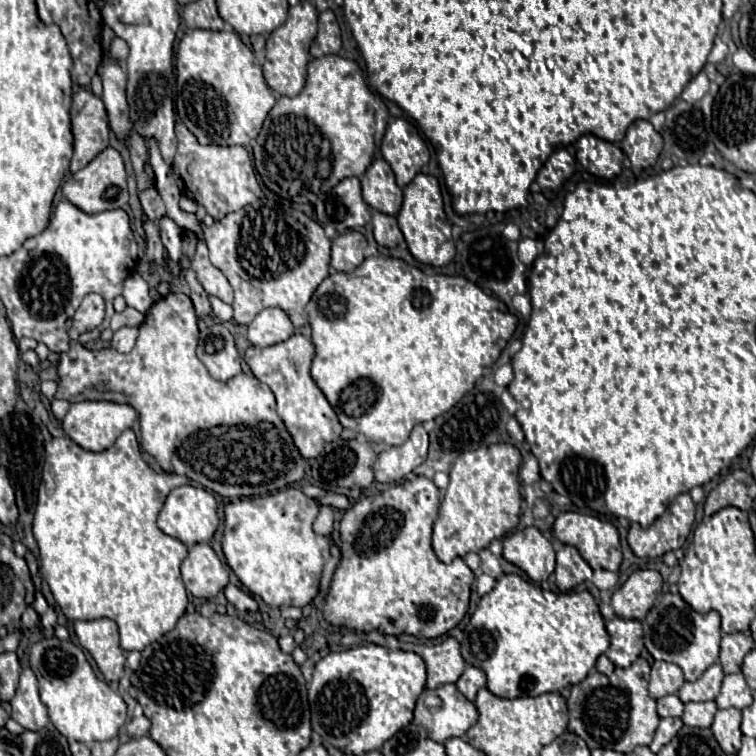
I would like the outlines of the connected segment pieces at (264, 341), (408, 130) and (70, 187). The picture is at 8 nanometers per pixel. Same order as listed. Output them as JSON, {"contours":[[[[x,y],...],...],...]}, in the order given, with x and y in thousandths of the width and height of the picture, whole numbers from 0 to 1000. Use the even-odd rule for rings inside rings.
{"contours":[[[[369,406],[348,409],[332,427],[329,427],[329,443],[327,448],[337,459],[356,459],[372,451],[380,451],[390,440],[388,427],[380,422],[380,417]]],[[[520,157],[512,165],[504,205],[517,218],[525,245],[533,250],[567,213],[567,197],[549,165],[536,157]]],[[[149,194],[136,197],[115,221],[91,231],[81,253],[89,266],[94,266],[99,274],[104,274],[112,282],[134,282],[134,279],[165,274],[171,266],[171,255],[168,255],[168,239],[165,239],[165,221],[157,200],[152,200]]]]}

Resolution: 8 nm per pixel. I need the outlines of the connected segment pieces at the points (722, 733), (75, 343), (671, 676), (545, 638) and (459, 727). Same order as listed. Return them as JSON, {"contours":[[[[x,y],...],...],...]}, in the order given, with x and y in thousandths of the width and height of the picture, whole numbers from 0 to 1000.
{"contours":[[[[951,938],[946,943],[940,967],[959,996],[975,996],[980,988],[980,940],[978,938]]],[[[226,385],[226,388],[221,388],[216,396],[210,396],[210,398],[197,409],[192,427],[187,427],[187,433],[184,433],[181,454],[179,454],[176,464],[168,467],[168,470],[152,464],[149,459],[120,464],[120,462],[115,462],[115,459],[110,459],[110,456],[104,454],[102,443],[91,443],[91,446],[94,446],[94,459],[81,467],[81,475],[78,475],[78,480],[75,480],[78,504],[75,504],[73,528],[86,528],[86,530],[91,530],[91,533],[126,528],[126,530],[149,530],[149,533],[168,533],[168,536],[173,536],[173,538],[184,546],[187,591],[213,615],[213,620],[216,620],[218,626],[247,628],[253,636],[266,639],[271,647],[284,649],[284,652],[292,655],[292,657],[337,657],[337,655],[353,655],[353,652],[369,649],[369,647],[374,647],[374,644],[380,644],[380,642],[388,642],[388,639],[393,639],[393,636],[401,631],[403,607],[401,607],[401,604],[396,602],[396,597],[390,594],[385,575],[380,573],[380,567],[377,567],[372,552],[369,552],[366,544],[364,544],[364,522],[358,522],[358,515],[356,515],[351,507],[343,507],[343,501],[337,501],[332,493],[319,493],[319,496],[303,501],[300,507],[287,504],[287,501],[282,501],[282,499],[276,496],[274,485],[269,485],[269,480],[263,478],[263,472],[261,472],[261,467],[258,467],[261,448],[263,448],[261,417],[258,417],[258,409],[255,409],[253,396],[250,396],[245,388],[229,388],[229,385]]],[[[866,874],[861,880],[861,898],[858,898],[858,919],[864,925],[896,917],[898,909],[906,903],[903,888],[893,877]]],[[[665,761],[657,774],[636,790],[628,811],[615,829],[615,845],[610,851],[610,866],[618,880],[634,882],[644,893],[644,911],[668,925],[681,922],[710,922],[718,917],[742,914],[750,906],[761,906],[771,901],[795,864],[806,856],[806,840],[800,832],[800,821],[792,811],[792,803],[779,782],[755,782],[755,784],[733,784],[721,782],[681,761]]],[[[594,903],[557,917],[546,956],[562,962],[573,980],[589,983],[594,975],[615,975],[618,964],[631,954],[631,946],[631,935]]]]}

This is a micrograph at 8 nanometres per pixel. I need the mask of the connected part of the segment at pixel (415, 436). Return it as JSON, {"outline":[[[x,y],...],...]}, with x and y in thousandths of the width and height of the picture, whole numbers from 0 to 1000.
{"outline":[[[549,562],[541,581],[528,589],[501,599],[499,612],[493,618],[496,636],[501,639],[530,638],[538,626],[554,618],[565,607],[565,570],[560,562]]]}

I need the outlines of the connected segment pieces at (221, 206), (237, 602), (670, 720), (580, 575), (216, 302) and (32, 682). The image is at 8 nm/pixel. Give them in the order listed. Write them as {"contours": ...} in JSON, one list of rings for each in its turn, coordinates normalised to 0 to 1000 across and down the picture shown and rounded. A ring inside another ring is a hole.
{"contours":[[[[234,163],[231,176],[237,187],[231,216],[229,216],[234,245],[242,258],[269,271],[282,290],[295,290],[300,282],[308,279],[308,274],[324,274],[327,269],[335,269],[337,263],[345,261],[345,247],[337,231],[337,221],[324,194],[266,192],[242,163]]],[[[300,774],[298,779],[295,779],[295,784],[298,784],[298,790],[300,790],[300,795],[311,803],[311,806],[316,806],[316,808],[340,808],[343,803],[340,803],[340,798],[337,798],[337,792],[332,790],[332,787],[327,787],[324,782],[319,782],[316,776],[311,776],[311,774]]],[[[882,948],[882,951],[874,951],[869,967],[866,967],[866,975],[864,975],[864,983],[858,985],[858,991],[864,996],[869,996],[877,985],[882,985],[893,972],[896,967],[903,962],[901,951],[893,951],[893,948]]],[[[747,721],[737,729],[737,750],[734,750],[734,771],[742,782],[755,782],[763,774],[782,766],[784,754],[766,734],[766,729],[755,721]]],[[[279,393],[276,396],[279,398],[279,403],[282,403],[282,414],[284,414],[284,419],[290,422],[290,425],[306,425],[308,422],[308,409],[306,409],[306,403],[300,403],[300,401],[295,401],[292,396],[284,396],[284,393]]],[[[30,885],[22,917],[15,925],[15,935],[17,935],[15,948],[38,967],[54,967],[65,956],[62,935],[52,925],[49,898],[41,885]]]]}

